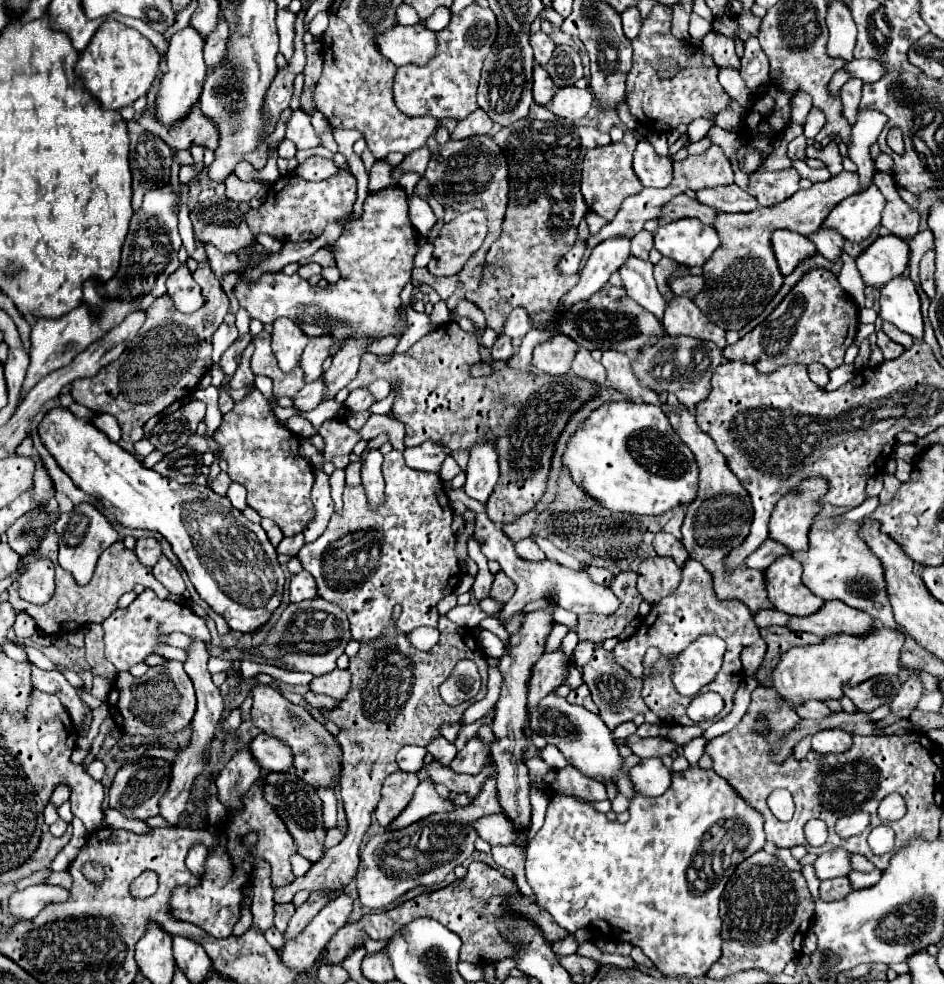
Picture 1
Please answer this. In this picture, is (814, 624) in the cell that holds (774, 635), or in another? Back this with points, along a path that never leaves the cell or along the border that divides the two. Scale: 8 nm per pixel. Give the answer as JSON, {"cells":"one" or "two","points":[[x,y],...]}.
{"cells":"two","points":[[787,627],[790,630],[795,630],[796,632],[807,632],[810,634],[815,634],[816,636],[821,637],[821,639]]}

